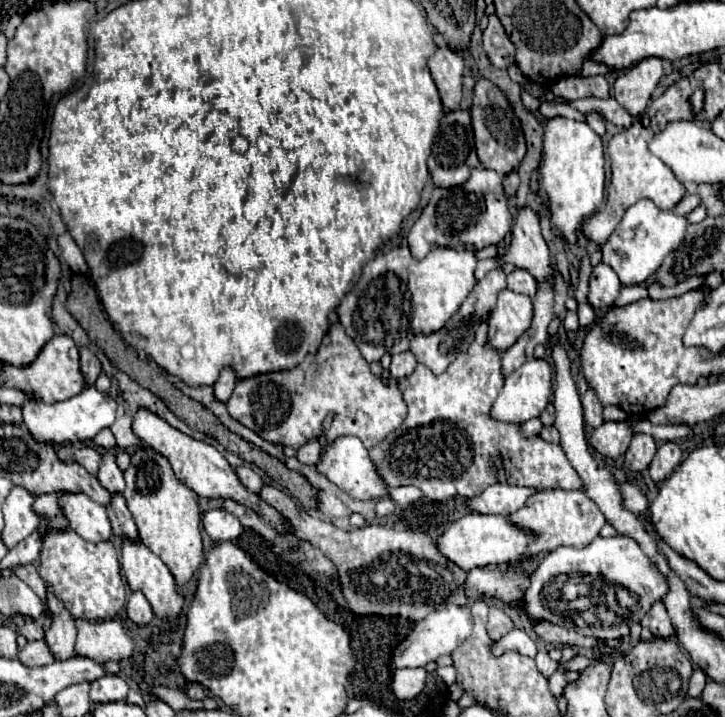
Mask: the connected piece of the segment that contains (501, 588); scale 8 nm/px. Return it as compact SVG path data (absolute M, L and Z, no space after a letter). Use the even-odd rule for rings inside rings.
M483 569L467 571L465 579L465 595L469 601L483 599L483 597L499 597L509 603L521 601L521 589L529 585L529 573L507 571L507 573L493 573Z

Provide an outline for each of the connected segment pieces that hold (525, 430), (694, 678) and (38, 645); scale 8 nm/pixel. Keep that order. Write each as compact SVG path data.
M529 419L529 421L525 421L523 425L521 425L521 433L523 433L523 437L535 437L535 435L539 435L539 431L541 431L541 421L539 419Z
M699 667L693 669L693 675L691 675L689 687L687 687L687 695L689 697L701 697L701 691L705 687L705 681L707 681L707 675Z
M31 641L27 643L23 649L19 649L17 659L25 665L25 667L43 667L43 665L51 665L55 659L49 653L45 641Z

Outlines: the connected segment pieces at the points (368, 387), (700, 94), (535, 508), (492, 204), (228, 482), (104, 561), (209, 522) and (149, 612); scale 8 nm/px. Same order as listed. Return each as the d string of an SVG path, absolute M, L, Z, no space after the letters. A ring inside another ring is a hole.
M335 323L325 335L319 351L309 353L297 367L241 379L227 401L227 411L233 419L241 421L269 443L299 449L319 435L325 435L327 441L339 435L355 435L371 449L401 425L405 401L397 385L383 385L381 377L369 371L353 339L345 335L341 323ZM329 415L333 415L331 427L323 431L321 425Z
M699 87L699 89L689 97L689 107L691 107L693 113L703 111L703 107L705 107L705 91L703 91L701 87Z
M563 489L535 493L533 497L529 497L525 507L507 515L507 519L515 527L525 529L533 535L531 543L527 545L527 549L519 561L523 561L525 557L531 557L531 559L539 557L557 547L563 547L563 545L571 545L571 547L589 545L589 541L593 541L599 535L601 527L605 525L603 513L583 491L563 491Z
M473 169L471 177L451 189L435 187L429 205L409 231L409 249L413 257L423 259L433 247L455 247L455 249L483 249L497 245L511 231L513 217L507 207L503 191L503 177L491 169Z
M141 407L133 417L133 433L137 439L147 443L153 451L167 457L177 479L181 483L185 483L189 489L193 489L199 497L223 497L223 499L233 499L237 503L249 505L251 509L257 509L279 533L287 533L287 521L277 517L277 511L269 509L269 505L265 505L257 493L251 493L249 489L245 489L241 485L239 477L235 475L235 469L227 463L227 459L213 445L209 445L205 441L197 441L197 439L181 433L179 429L171 427L163 417L155 415L153 411L149 411L145 407Z
M71 529L49 531L37 559L37 573L73 617L85 621L113 619L125 605L125 585L119 573L117 549L111 541L89 543Z
M223 509L207 511L203 517L203 527L213 541L235 541L243 533L241 521Z
M135 591L127 601L127 615L137 625L147 625L153 619L153 609L141 591Z

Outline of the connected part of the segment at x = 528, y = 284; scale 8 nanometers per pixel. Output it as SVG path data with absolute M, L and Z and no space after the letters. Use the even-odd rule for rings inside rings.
M515 269L513 273L507 275L507 289L509 291L515 291L515 293L529 295L529 297L535 297L537 283L531 277L531 273L527 273L525 269Z

